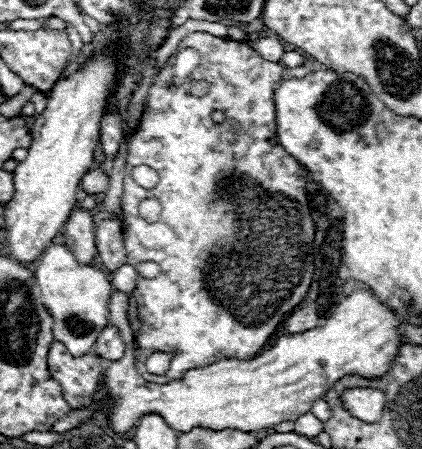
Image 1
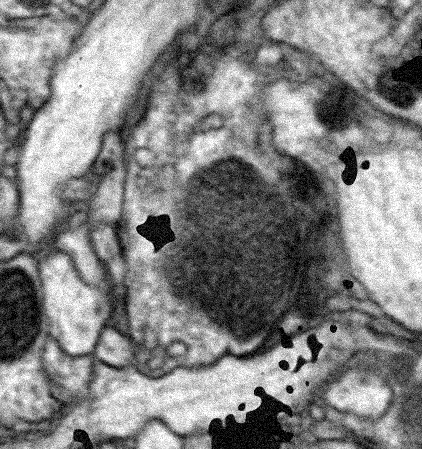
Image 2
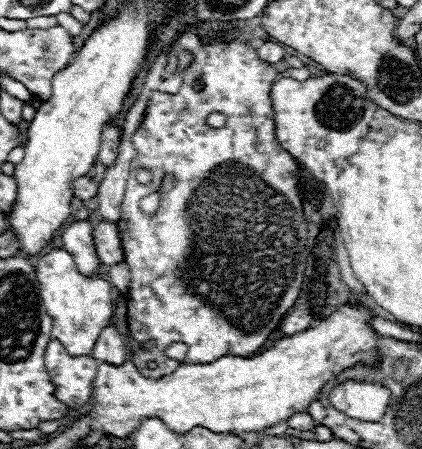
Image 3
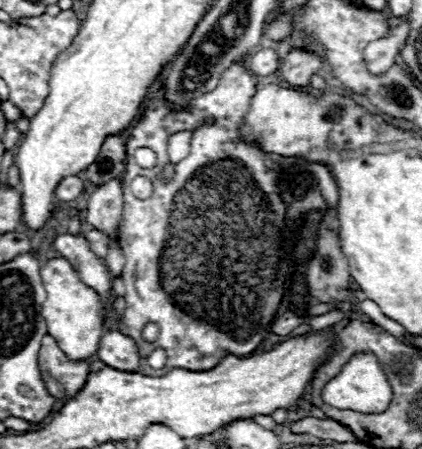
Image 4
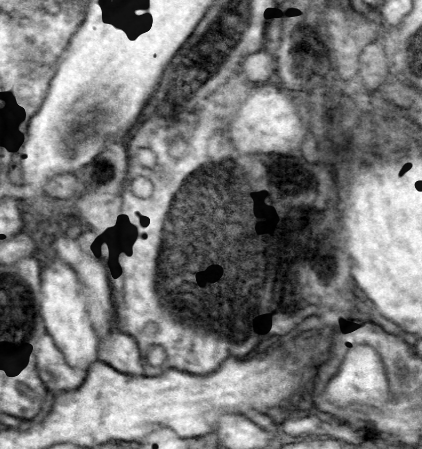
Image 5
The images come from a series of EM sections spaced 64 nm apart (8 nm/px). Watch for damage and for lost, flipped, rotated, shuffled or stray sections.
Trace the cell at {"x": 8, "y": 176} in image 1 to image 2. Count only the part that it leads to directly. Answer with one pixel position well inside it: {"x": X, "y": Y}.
{"x": 3, "y": 196}

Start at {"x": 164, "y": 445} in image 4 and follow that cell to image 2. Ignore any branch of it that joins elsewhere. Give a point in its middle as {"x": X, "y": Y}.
{"x": 155, "y": 443}

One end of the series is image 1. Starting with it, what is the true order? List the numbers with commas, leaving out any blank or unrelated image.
1, 3, 2, 4, 5

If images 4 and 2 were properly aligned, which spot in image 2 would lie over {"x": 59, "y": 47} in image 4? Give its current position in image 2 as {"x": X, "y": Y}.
{"x": 59, "y": 47}

